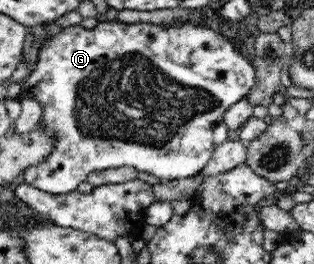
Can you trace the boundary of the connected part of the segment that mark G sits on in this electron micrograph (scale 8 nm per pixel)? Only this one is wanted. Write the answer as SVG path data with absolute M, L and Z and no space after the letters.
M100 20L93 30L86 30L81 25L63 28L47 46L40 48L36 69L24 81L22 97L34 99L40 103L40 125L48 135L54 137L55 150L50 157L41 164L26 168L21 181L30 186L42 189L50 194L66 194L76 190L80 182L87 180L87 176L94 171L113 169L114 167L130 166L139 171L149 172L162 181L183 179L197 176L204 166L208 165L218 146L222 146L228 139L229 128L223 122L226 109L234 105L241 98L247 97L250 90L256 86L256 70L253 65L241 55L236 40L227 39L220 33L214 32L201 24L181 22L177 26L162 26L156 24L123 24L117 20L108 22Z

